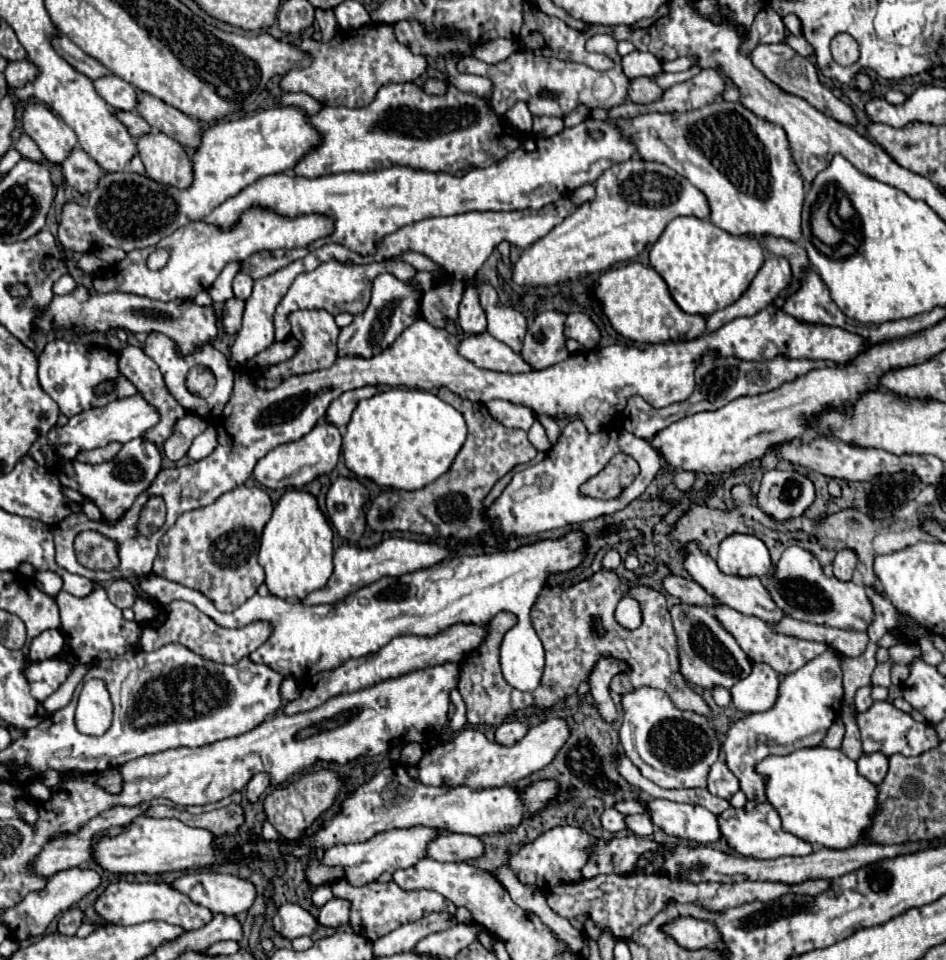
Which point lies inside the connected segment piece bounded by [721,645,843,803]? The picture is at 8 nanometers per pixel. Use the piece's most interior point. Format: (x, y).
(805, 708)

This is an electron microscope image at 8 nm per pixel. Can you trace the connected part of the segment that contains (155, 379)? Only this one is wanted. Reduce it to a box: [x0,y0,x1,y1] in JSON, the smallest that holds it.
[119,345,185,445]

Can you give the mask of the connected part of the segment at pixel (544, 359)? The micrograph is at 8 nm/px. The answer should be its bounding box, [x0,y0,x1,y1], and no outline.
[521,311,569,369]

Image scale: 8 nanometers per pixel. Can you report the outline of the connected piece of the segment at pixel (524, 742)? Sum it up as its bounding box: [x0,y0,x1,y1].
[407,719,569,791]

